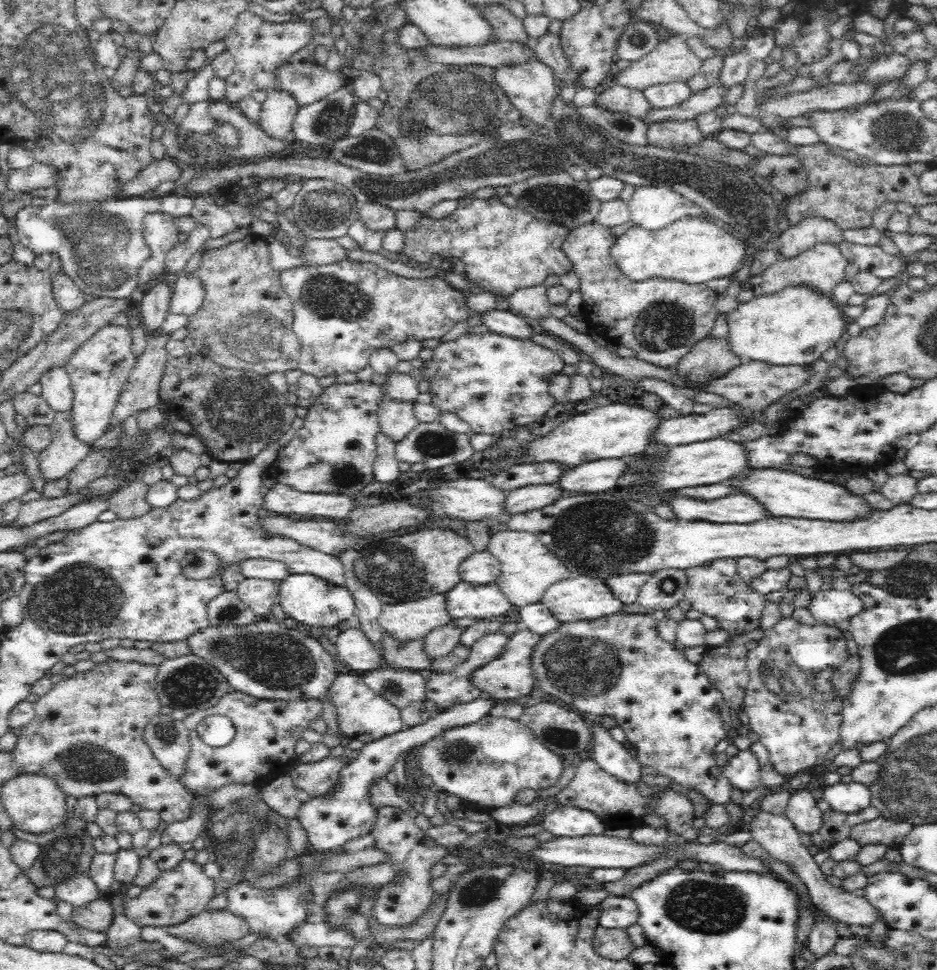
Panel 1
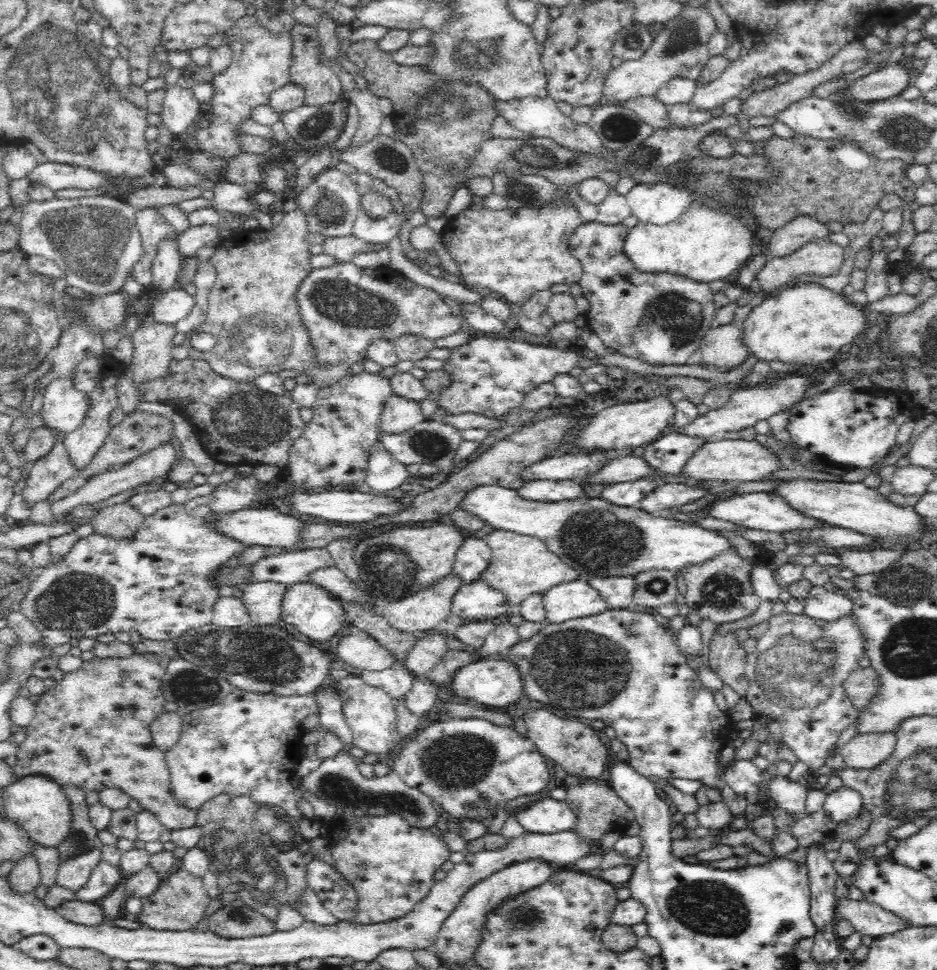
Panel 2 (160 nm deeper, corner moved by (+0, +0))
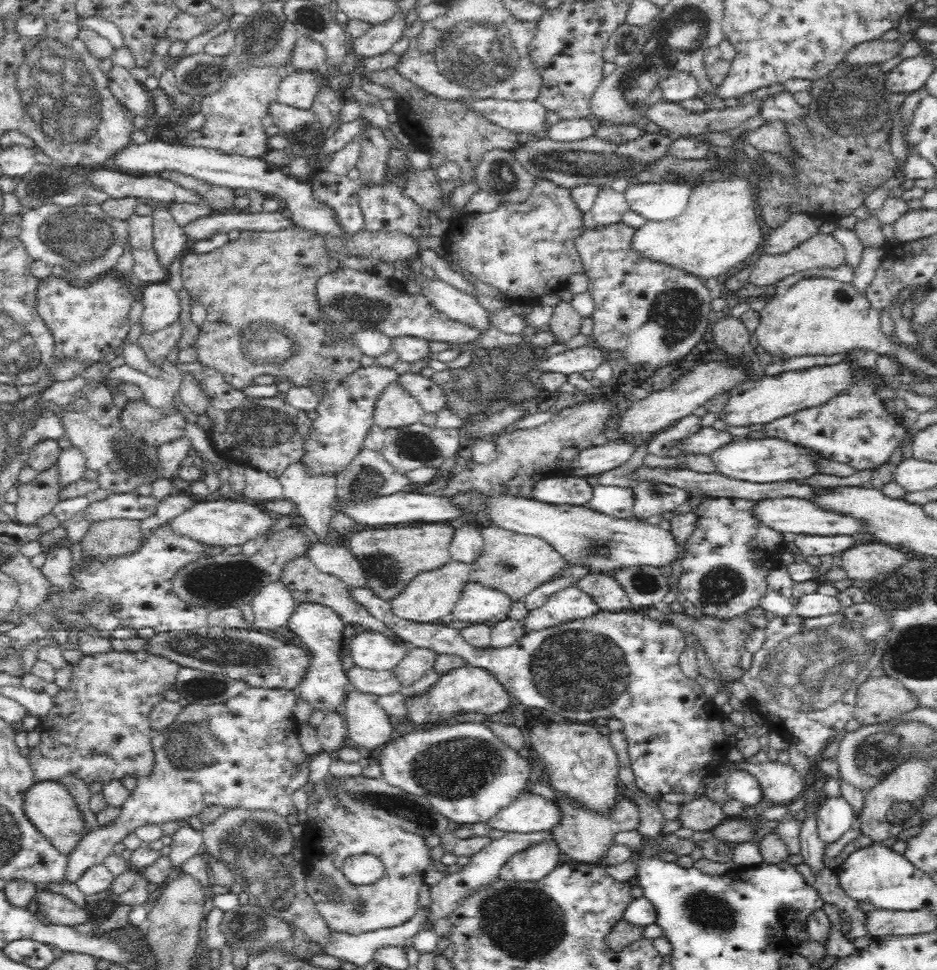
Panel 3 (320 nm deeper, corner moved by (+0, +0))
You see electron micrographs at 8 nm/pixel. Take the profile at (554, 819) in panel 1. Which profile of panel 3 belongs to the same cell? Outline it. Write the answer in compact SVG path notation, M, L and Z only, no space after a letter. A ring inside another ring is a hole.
M522 792L508 807L487 820L489 827L502 832L548 832L560 824L561 813L554 802L529 792Z

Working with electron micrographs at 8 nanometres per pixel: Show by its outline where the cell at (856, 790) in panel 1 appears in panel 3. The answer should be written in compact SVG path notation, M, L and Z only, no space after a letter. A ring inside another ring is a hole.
M842 796L824 801L817 815L818 836L826 846L840 840L855 818L854 810Z

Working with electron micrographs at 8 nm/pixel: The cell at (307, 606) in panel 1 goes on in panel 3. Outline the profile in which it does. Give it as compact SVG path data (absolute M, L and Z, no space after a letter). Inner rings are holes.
M313 602L296 604L294 612L290 614L285 630L294 632L296 638L306 644L310 651L310 668L305 679L300 684L299 694L311 708L319 708L325 714L341 712L345 699L345 686L349 684L341 664L343 650L343 634L346 624L343 618L331 608Z

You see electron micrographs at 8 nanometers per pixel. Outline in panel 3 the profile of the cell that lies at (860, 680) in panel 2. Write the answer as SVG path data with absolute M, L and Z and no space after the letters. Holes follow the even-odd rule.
M882 676L859 686L854 719L862 726L888 723L919 708L910 692L898 680Z

